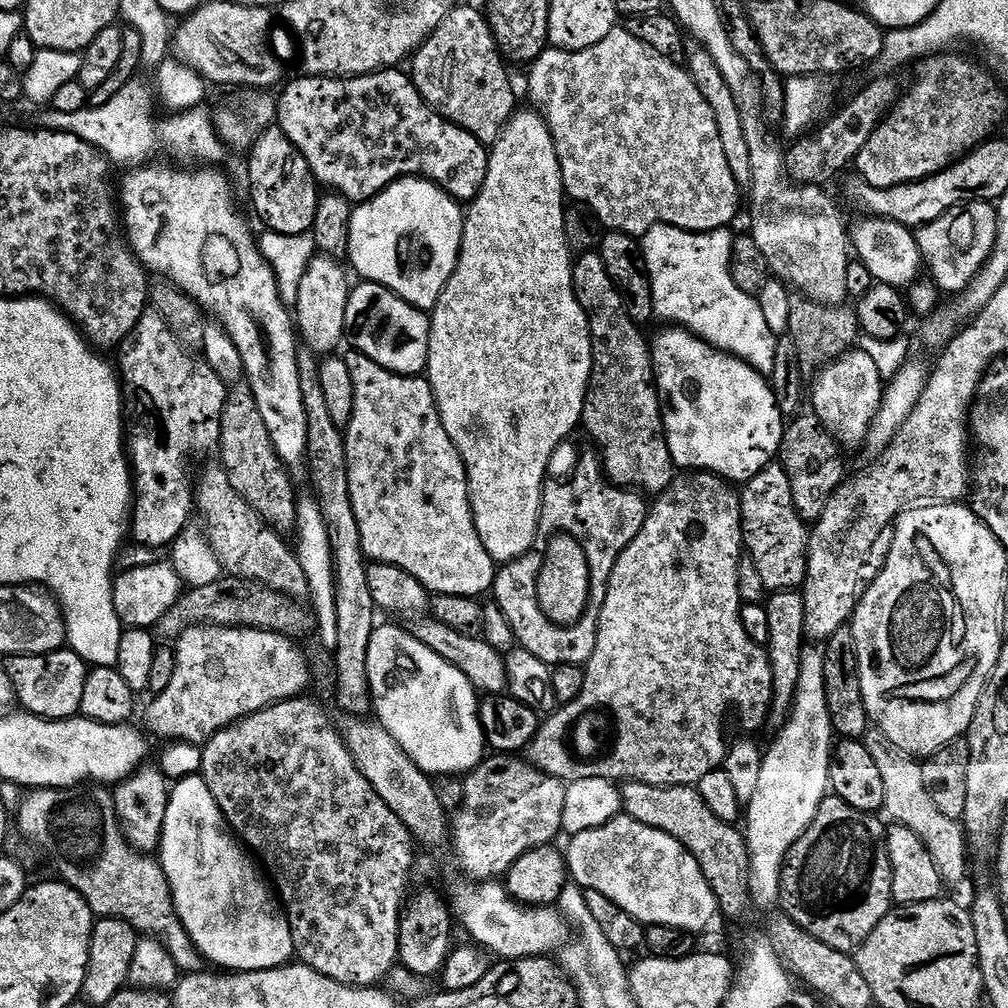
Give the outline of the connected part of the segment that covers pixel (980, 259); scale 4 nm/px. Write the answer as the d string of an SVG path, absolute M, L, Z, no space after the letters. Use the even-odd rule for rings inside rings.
M970 200L959 204L957 208L946 210L929 224L923 224L915 233L917 245L920 248L920 258L925 269L929 268L931 279L941 293L958 294L967 287L992 252L996 234L996 209L987 200Z

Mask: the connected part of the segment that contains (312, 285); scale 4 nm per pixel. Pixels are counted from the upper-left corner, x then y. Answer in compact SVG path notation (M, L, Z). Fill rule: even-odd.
M320 254L320 264L316 264L316 272L308 276L308 280L301 280L297 292L297 302L294 307L294 320L298 325L298 336L303 347L313 354L332 354L345 339L344 323L346 322L346 302L350 291L350 276L345 273L340 276L340 271L345 268L343 263L332 268L328 264L330 256Z

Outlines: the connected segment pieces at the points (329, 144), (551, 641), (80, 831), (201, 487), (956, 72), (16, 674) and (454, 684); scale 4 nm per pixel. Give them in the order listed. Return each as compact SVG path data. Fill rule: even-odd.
M396 70L396 78L390 78L390 86L398 90L398 94L404 94L408 100L408 106L412 104L412 110L416 112L414 122L368 122L364 114L364 126L352 126L352 130L326 130L324 134L318 130L312 130L308 126L298 126L298 116L294 110L296 104L296 88L291 82L283 85L284 93L279 93L276 105L276 119L278 126L290 138L290 142L306 158L312 175L316 177L325 189L346 197L353 202L363 202L374 198L388 185L396 180L403 180L406 176L418 176L421 180L432 180L438 187L444 188L455 200L471 202L482 190L486 182L486 170L488 169L489 149L474 138L465 128L459 128L445 120L440 113L435 112L420 96L411 75L404 70Z
M529 554L503 565L497 571L496 580L492 583L491 595L496 596L496 604L501 608L505 622L509 624L516 634L516 644L524 648L534 658L538 658L543 664L555 666L558 664L587 665L588 659L594 654L592 643L592 620L585 620L582 616L571 626L555 624L548 628L552 621L545 612L536 612L540 604L536 597L536 578L540 573L541 557Z
M96 782L86 786L84 796L94 800L90 812L88 806L80 806L80 810L68 810L68 806L62 806L72 794L56 794L56 788L38 788L27 795L20 804L21 834L48 847L60 871L59 879L86 898L93 917L109 916L115 920L125 920L137 933L158 938L181 973L201 971L200 951L176 917L164 867L159 859L136 851L128 843L120 829L120 819L116 817L112 792ZM52 836L56 836L56 840Z
M220 466L208 468L194 484L194 504L208 523L207 543L215 552L223 571L242 580L253 580L270 591L279 592L293 602L304 602L310 593L306 575L302 572L295 551L283 544L281 533L271 529L261 520L230 484Z
M932 54L923 61L920 77L912 89L905 91L904 108L900 108L900 120L884 127L876 138L869 138L855 158L854 168L860 171L860 180L875 188L889 188L899 184L912 184L915 180L924 180L940 172L949 164L957 161L978 144L993 135L1000 124L1000 96L992 89L990 81L976 64L963 60L960 56Z
M63 647L46 654L13 656L7 661L7 665L12 695L23 711L31 712L34 716L43 716L45 720L66 720L79 713L82 690L86 690L90 668L77 652Z
M382 623L373 630L369 642L369 686L372 691L374 716L413 760L421 771L431 777L467 774L477 768L486 756L486 741L480 724L480 703L476 687L462 670L455 668L446 658L434 654L430 646L418 642L411 631Z

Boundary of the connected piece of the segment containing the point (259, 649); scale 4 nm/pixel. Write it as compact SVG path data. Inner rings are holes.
M210 623L186 627L174 644L174 678L170 678L170 686L153 699L156 701L148 708L147 731L170 736L168 738L176 742L200 746L221 728L235 724L243 716L260 712L279 701L299 697L308 684L308 664L287 638L279 631L264 631L263 628L220 627Z

